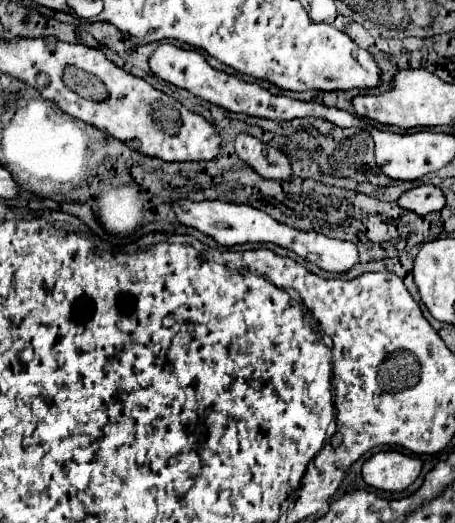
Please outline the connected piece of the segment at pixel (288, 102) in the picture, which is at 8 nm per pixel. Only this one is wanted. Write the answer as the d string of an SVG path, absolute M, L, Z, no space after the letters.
M160 44L152 52L148 64L150 64L150 70L156 76L160 76L162 80L166 80L166 82L170 82L174 86L186 88L194 96L198 96L202 100L208 100L208 102L212 102L216 106L222 106L222 108L226 108L230 112L242 112L242 114L248 114L248 116L260 116L260 118L270 118L270 120L292 120L292 118L314 116L314 118L330 120L332 124L338 124L342 128L360 124L360 118L350 114L350 112L344 112L344 110L338 110L338 108L328 108L328 106L316 104L316 102L294 100L294 98L288 98L288 96L274 96L274 94L270 94L266 88L262 88L258 84L250 84L250 82L238 80L234 76L228 76L224 72L218 72L196 50L182 50L182 48L174 46L174 44Z

